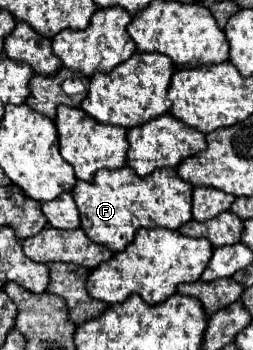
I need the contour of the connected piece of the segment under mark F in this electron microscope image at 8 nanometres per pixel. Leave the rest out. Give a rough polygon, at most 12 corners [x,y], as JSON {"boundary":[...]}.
{"boundary":[[100,170],[72,196],[80,228],[112,252],[138,228],[192,220],[192,184]]}

